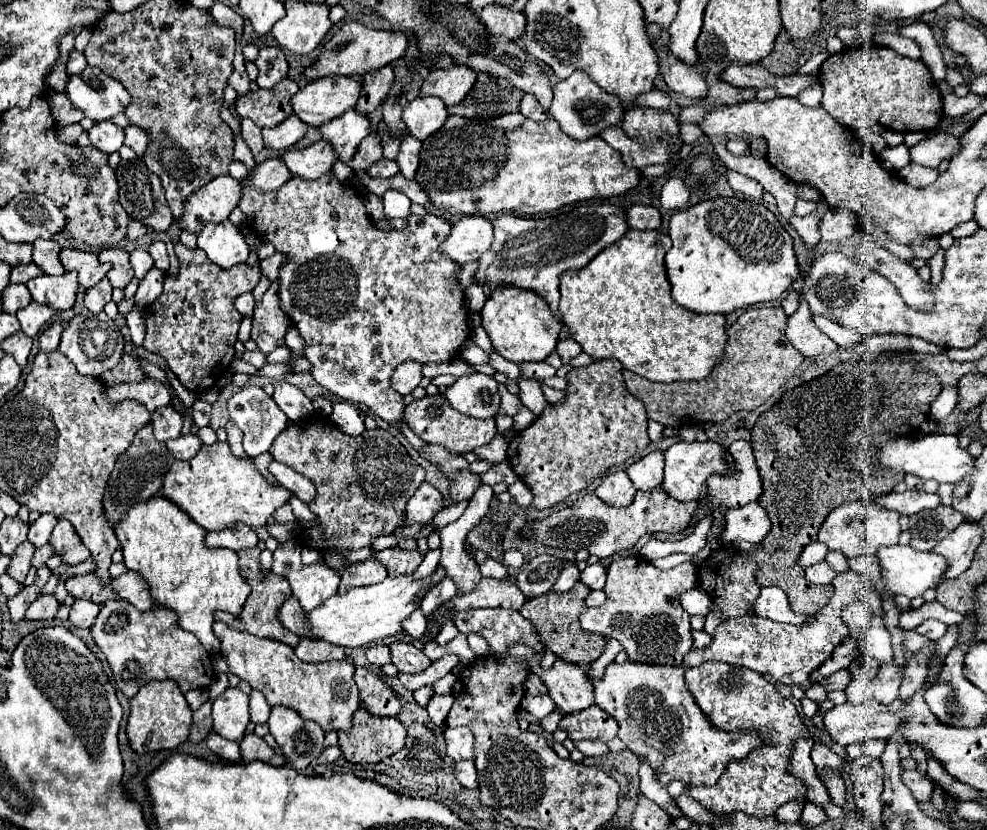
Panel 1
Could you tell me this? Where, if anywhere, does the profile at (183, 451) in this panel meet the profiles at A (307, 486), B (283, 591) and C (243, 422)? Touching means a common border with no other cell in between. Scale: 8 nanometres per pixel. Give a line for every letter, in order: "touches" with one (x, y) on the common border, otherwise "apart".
A: apart
B: apart
C: apart

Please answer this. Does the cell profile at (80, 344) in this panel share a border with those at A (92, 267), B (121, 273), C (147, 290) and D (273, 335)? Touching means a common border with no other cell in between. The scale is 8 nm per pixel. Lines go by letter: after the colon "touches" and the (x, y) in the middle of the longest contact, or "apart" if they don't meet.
A: apart
B: apart
C: apart
D: apart

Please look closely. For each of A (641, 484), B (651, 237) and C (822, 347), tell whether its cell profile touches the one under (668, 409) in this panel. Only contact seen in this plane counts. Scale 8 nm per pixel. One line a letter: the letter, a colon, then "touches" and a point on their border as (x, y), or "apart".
A: apart
B: touches (682, 380)
C: touches (789, 340)

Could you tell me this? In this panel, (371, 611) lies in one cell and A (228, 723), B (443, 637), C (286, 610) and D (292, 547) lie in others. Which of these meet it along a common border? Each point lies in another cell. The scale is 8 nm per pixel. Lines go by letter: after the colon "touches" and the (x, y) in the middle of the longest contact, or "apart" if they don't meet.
A: apart
B: apart
C: touches (306, 621)
D: touches (321, 603)

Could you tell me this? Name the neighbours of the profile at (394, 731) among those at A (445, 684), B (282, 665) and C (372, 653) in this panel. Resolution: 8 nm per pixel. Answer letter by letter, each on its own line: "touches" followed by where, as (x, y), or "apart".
A: apart
B: touches (351, 722)
C: apart

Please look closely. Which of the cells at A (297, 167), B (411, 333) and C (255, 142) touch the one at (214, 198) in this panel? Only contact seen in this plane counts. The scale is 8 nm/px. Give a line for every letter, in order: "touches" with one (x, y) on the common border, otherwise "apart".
A: apart
B: touches (242, 193)
C: apart

